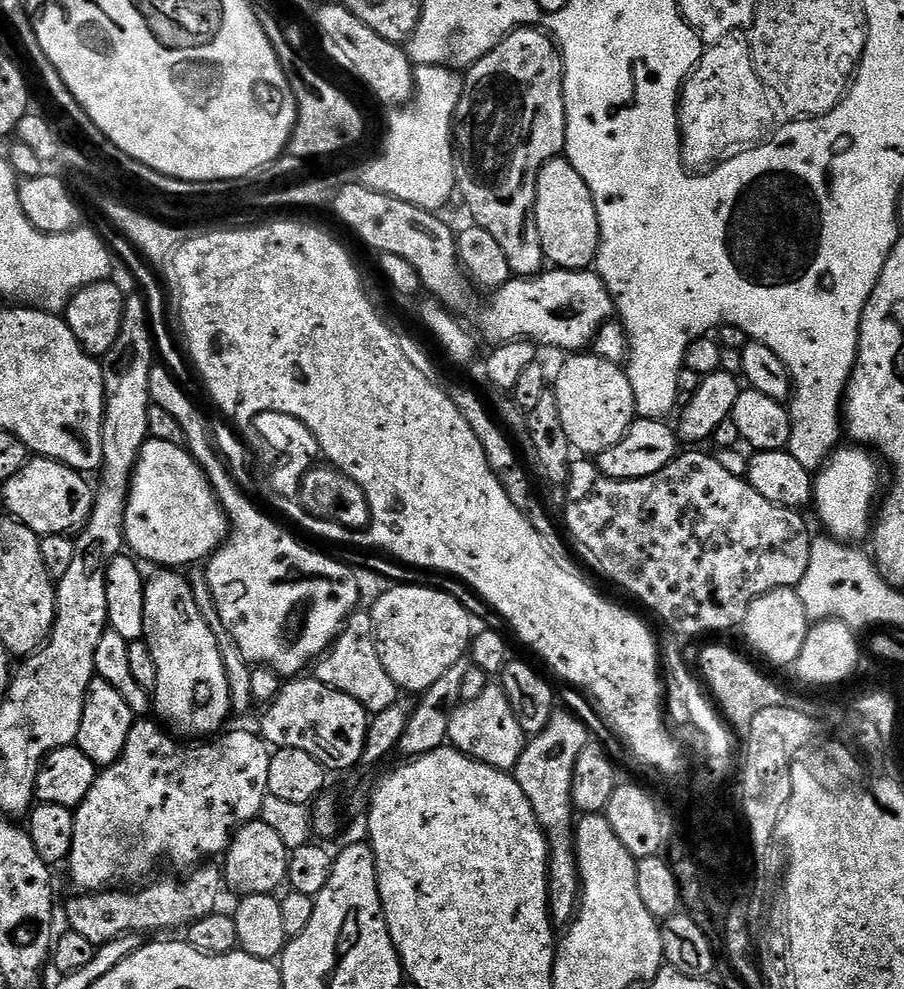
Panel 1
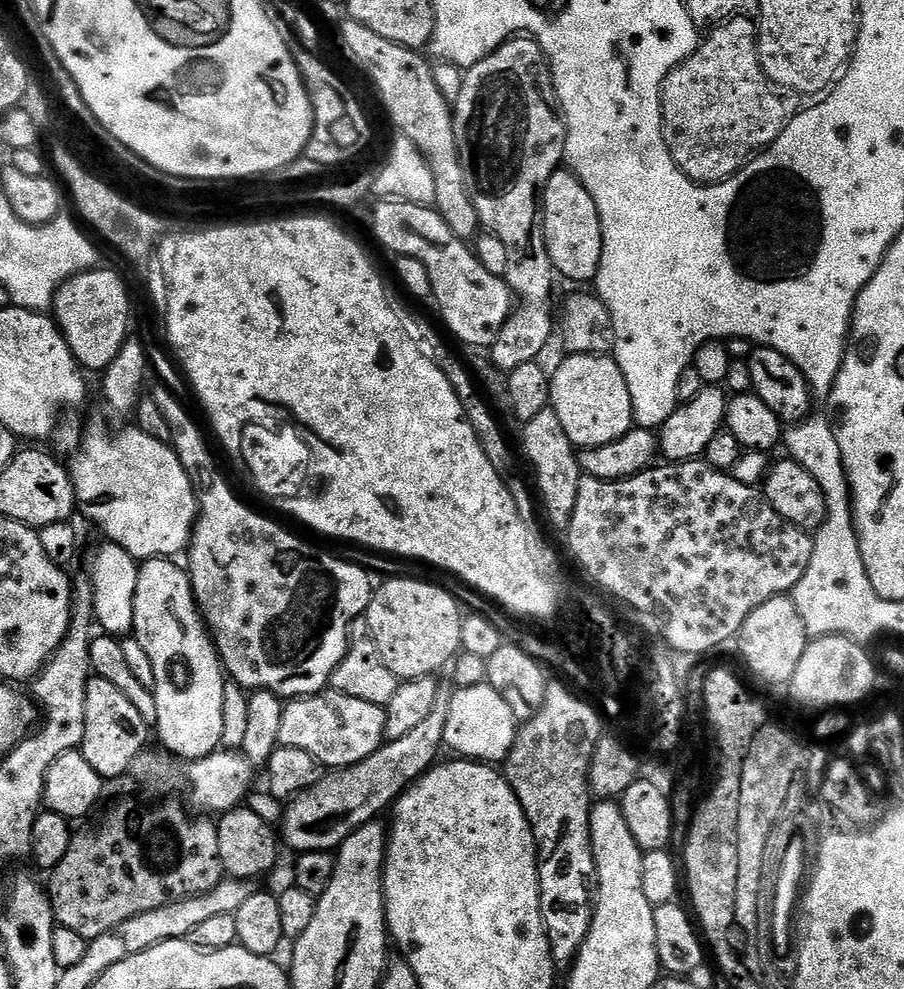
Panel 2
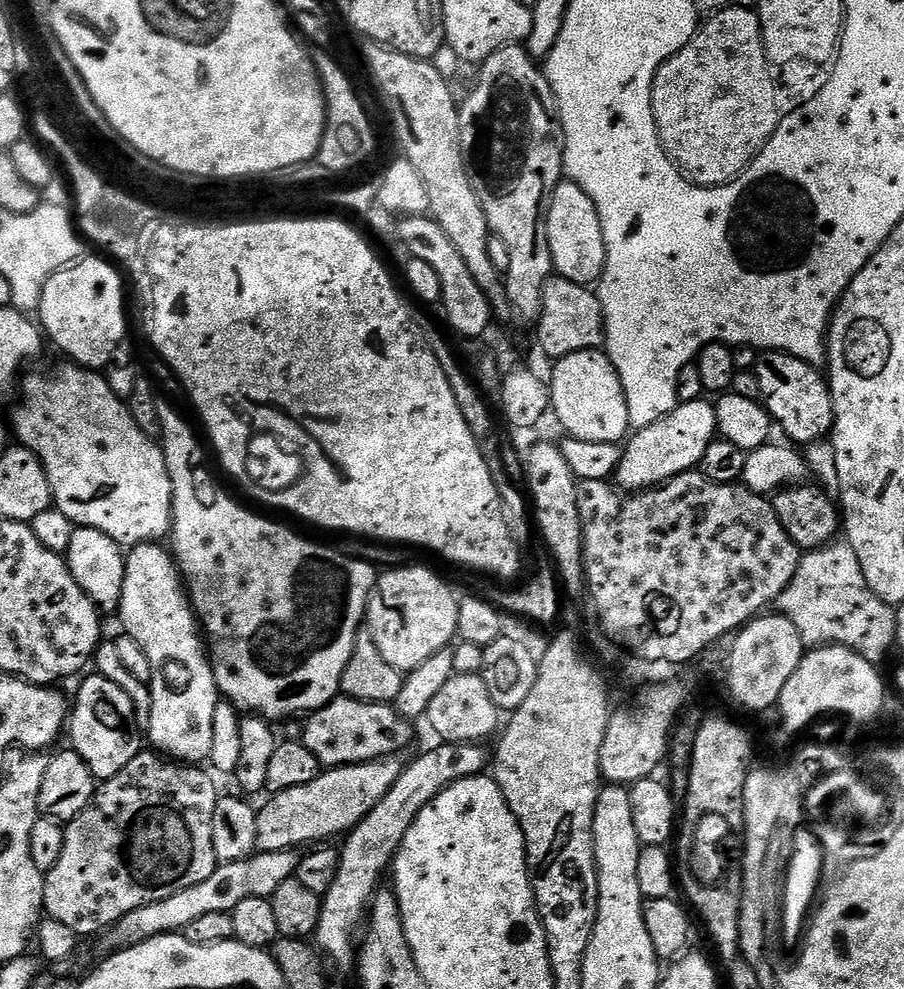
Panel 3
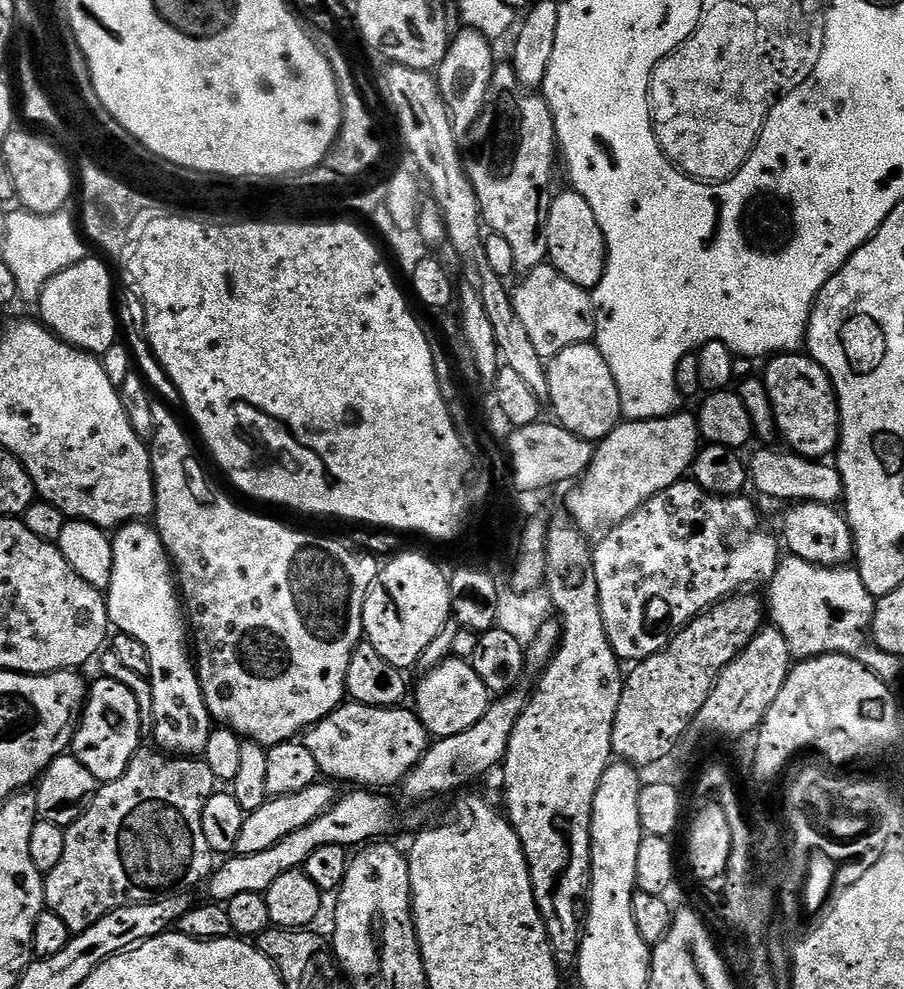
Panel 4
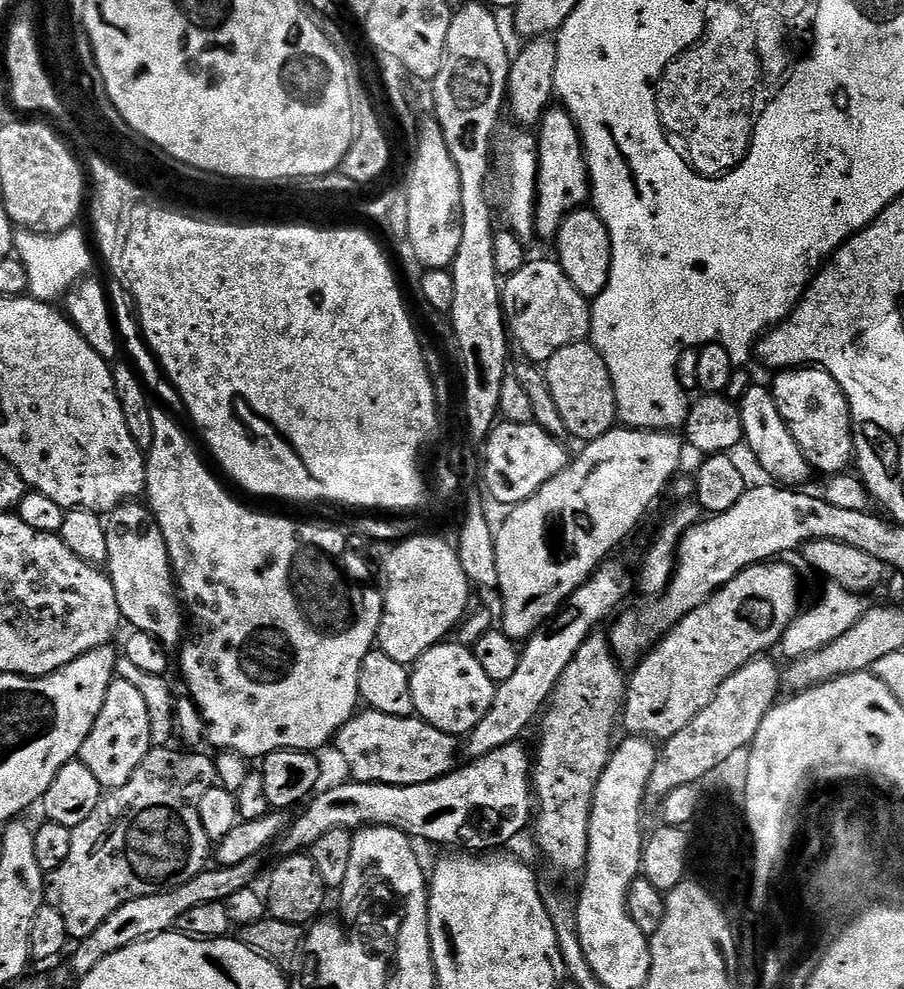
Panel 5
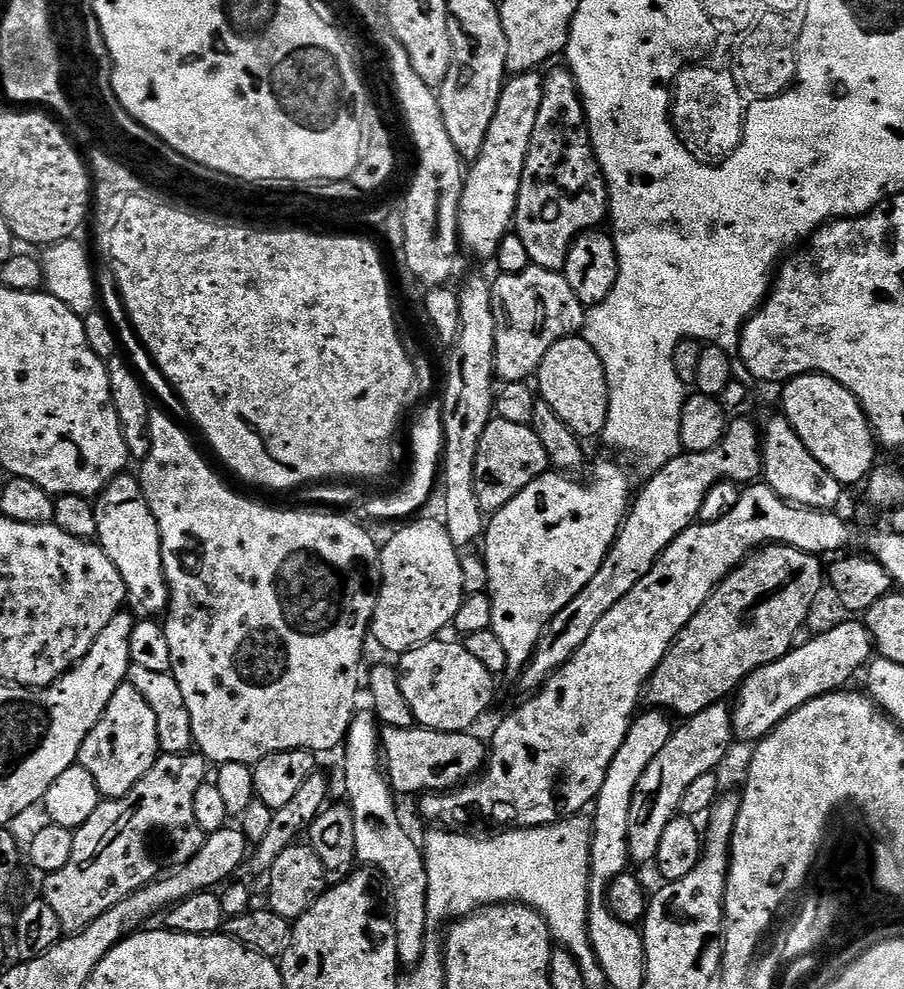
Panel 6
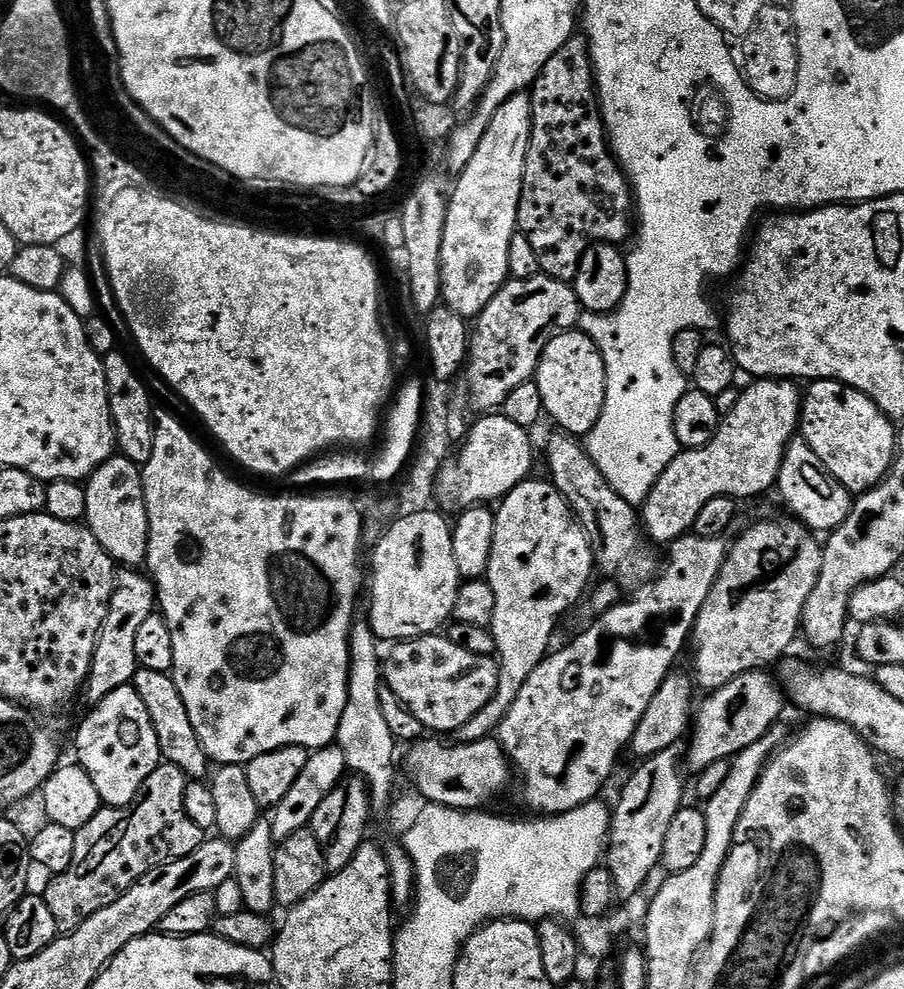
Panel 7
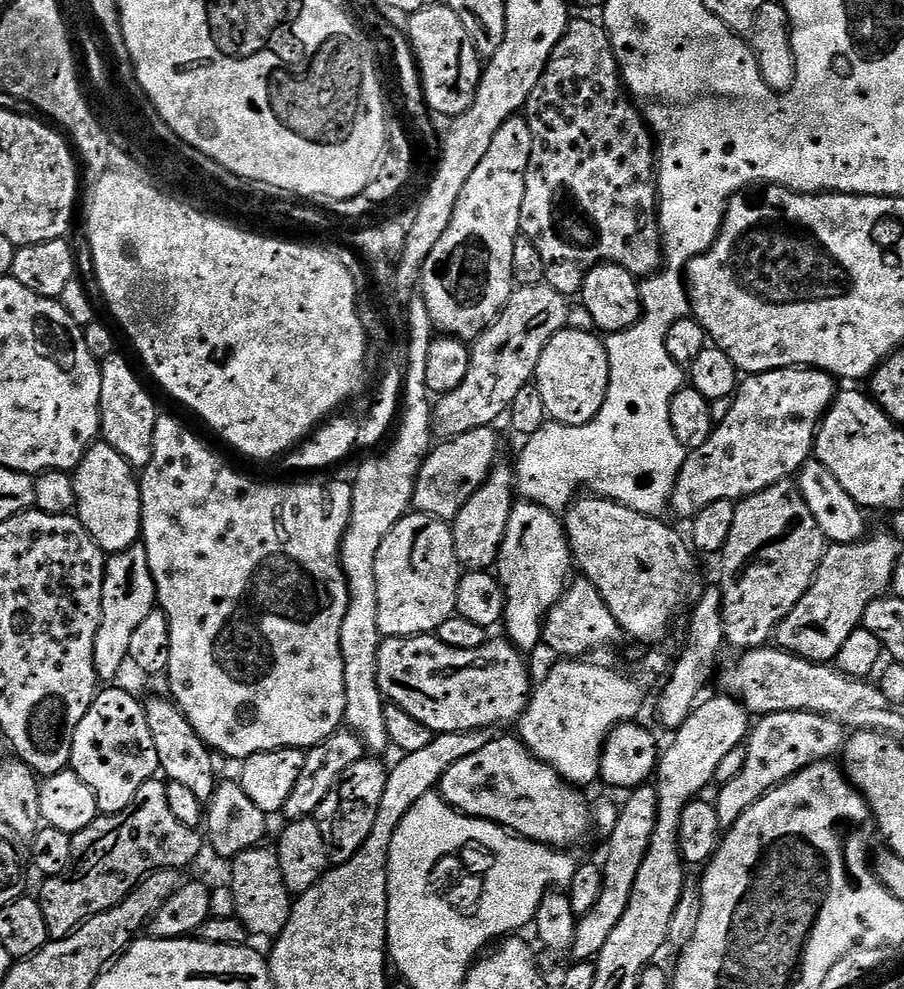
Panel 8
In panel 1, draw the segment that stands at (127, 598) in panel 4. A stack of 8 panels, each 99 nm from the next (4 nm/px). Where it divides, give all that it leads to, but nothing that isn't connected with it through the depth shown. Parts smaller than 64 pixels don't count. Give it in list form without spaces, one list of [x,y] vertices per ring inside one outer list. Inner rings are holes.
[[[176,570],[153,572],[156,573],[147,577],[144,586],[144,640],[150,646],[150,654],[154,654],[154,667],[158,670],[158,682],[154,693],[154,712],[157,712],[155,715],[169,729],[177,728],[172,730],[181,737],[211,737],[225,727],[224,719],[232,712],[230,686],[226,682],[226,670],[216,635],[200,613],[200,607],[196,604],[189,581],[183,580],[180,577],[181,573]]]

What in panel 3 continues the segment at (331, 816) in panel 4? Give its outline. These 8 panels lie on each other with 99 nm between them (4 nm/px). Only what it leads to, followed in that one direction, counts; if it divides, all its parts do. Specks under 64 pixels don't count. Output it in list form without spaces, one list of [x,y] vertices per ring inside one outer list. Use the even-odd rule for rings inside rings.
[[[257,851],[251,856],[238,862],[229,864],[217,863],[214,874],[206,878],[206,882],[198,882],[198,886],[186,886],[186,890],[178,890],[178,894],[170,894],[170,898],[162,898],[162,902],[150,902],[150,906],[142,906],[138,910],[130,910],[118,922],[104,929],[99,937],[100,948],[104,954],[121,952],[123,948],[133,948],[144,940],[165,934],[180,934],[190,922],[206,914],[232,912],[238,902],[246,898],[271,898],[274,890],[282,886],[282,882],[295,877],[300,865],[301,853],[290,852],[262,852]]]

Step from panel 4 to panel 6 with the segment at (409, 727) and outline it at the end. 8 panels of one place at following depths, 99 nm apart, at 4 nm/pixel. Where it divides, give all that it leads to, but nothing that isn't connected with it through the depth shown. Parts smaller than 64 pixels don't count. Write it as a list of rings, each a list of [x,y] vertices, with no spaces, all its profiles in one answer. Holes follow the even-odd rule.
[[[384,728],[382,760],[393,793],[451,792],[471,781],[485,767],[486,744],[467,732],[435,732],[433,728]]]

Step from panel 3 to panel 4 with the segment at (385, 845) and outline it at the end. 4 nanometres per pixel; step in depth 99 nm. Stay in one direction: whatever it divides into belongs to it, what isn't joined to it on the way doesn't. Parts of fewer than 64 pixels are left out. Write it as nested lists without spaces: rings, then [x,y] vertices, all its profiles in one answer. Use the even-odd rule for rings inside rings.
[[[513,690],[501,695],[497,702],[489,703],[486,714],[470,730],[462,730],[462,734],[441,736],[429,743],[428,753],[406,774],[402,782],[404,796],[408,800],[432,800],[435,796],[444,796],[447,792],[456,792],[475,780],[480,780],[491,768],[499,769],[504,763],[504,755],[510,746],[510,734],[514,734],[514,726],[528,704],[529,693],[524,690]]]

